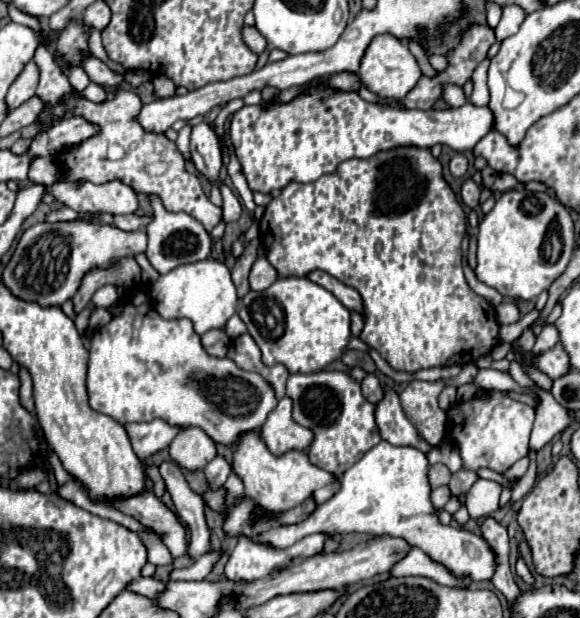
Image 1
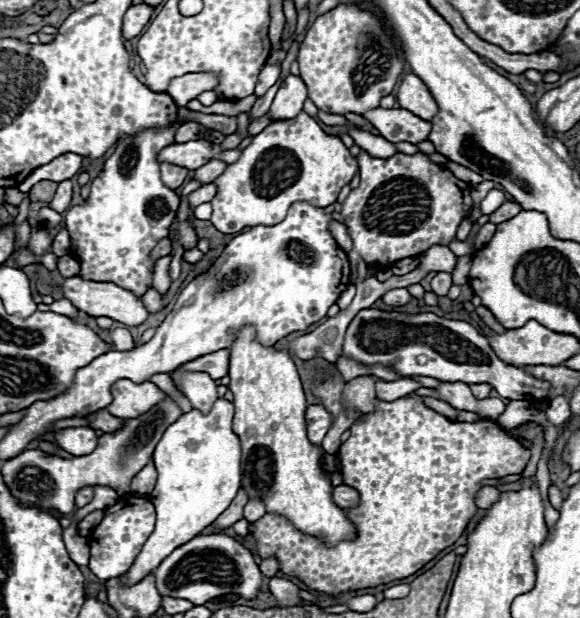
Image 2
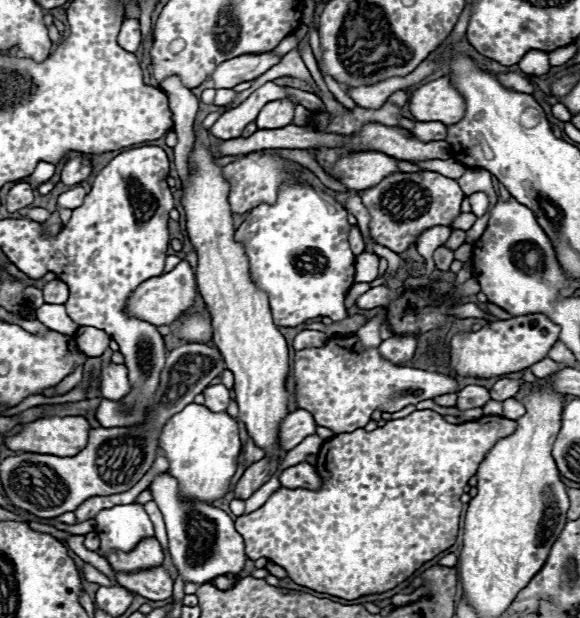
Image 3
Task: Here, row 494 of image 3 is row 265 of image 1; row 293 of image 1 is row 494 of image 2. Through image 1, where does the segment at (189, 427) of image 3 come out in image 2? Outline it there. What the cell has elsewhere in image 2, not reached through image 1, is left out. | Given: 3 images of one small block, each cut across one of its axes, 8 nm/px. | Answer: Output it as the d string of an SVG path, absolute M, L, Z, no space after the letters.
M218 398L210 414L190 410L170 424L154 450L154 464L158 470L158 482L150 494L156 506L156 530L150 534L142 552L132 568L126 572L126 580L138 582L144 574L152 572L176 546L188 542L212 524L234 500L240 488L240 440L232 432L234 404Z

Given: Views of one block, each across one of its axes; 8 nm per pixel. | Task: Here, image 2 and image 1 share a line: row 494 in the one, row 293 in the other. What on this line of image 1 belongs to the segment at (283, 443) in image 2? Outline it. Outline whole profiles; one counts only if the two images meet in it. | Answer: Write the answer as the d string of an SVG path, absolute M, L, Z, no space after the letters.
M278 278L262 292L248 292L238 304L238 314L262 350L264 364L284 364L290 374L318 372L348 348L350 310L332 292L308 278Z

